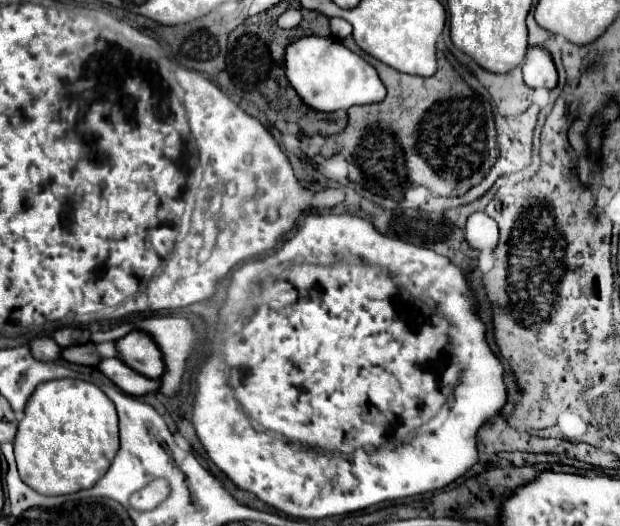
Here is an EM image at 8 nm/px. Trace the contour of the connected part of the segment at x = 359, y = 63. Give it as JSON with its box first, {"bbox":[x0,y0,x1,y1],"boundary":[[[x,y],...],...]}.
{"bbox":[286,36,386,112],"boundary":[[[304,36],[286,48],[286,76],[300,98],[314,110],[336,112],[348,110],[354,104],[374,104],[384,100],[386,88],[376,72],[364,58],[348,50],[340,38]]]}

